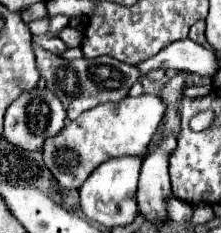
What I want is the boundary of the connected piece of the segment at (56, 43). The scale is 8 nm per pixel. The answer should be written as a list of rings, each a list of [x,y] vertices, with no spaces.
[[[40,35],[40,37],[34,37],[34,41],[36,41],[36,43],[40,43],[44,49],[48,49],[48,51],[56,53],[56,55],[62,55],[62,53],[68,49],[68,47],[66,47],[66,43],[64,43],[60,37]]]

